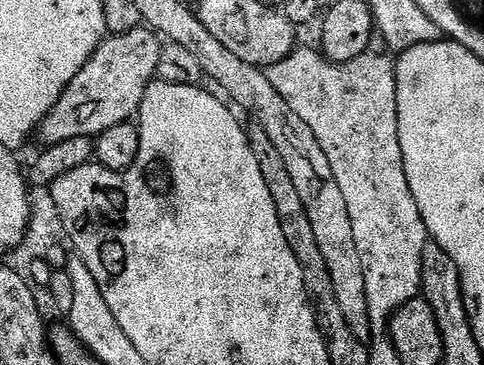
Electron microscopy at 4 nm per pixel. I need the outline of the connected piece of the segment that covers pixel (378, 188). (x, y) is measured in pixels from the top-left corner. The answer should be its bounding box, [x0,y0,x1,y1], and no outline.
[267,49,430,340]

